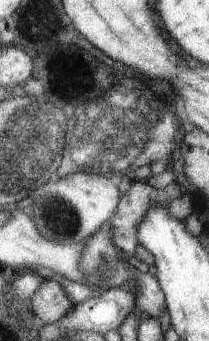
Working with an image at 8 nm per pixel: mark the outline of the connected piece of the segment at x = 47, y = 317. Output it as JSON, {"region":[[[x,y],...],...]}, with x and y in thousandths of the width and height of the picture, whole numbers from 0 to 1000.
{"region":[[[206,818],[187,848],[144,871],[148,918],[201,941],[201,953],[249,950],[321,918],[349,889],[321,877],[282,830]]]}

